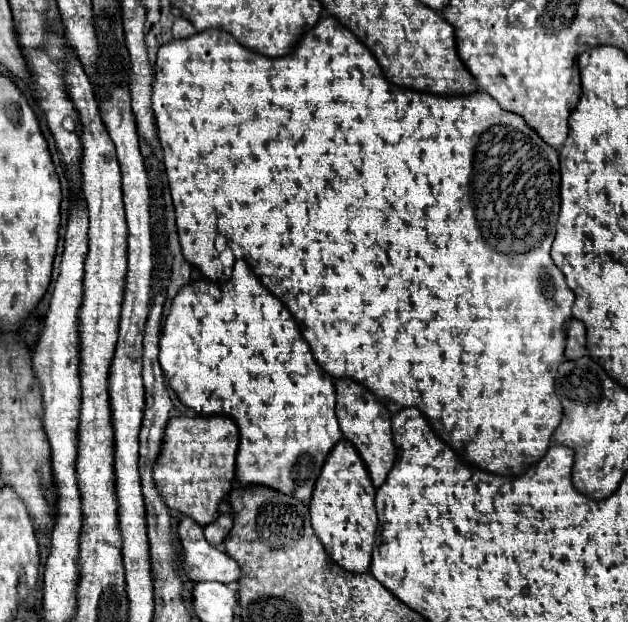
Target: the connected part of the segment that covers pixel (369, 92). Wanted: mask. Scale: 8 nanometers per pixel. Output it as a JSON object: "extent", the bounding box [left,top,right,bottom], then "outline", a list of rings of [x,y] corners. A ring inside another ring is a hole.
{"extent":[152,16,574,476],"outline":[[[332,16],[320,18],[320,22],[310,32],[306,32],[302,36],[302,42],[294,48],[294,52],[290,52],[284,58],[268,58],[268,56],[256,54],[256,52],[240,46],[230,34],[224,34],[222,30],[206,30],[206,32],[198,32],[186,40],[172,40],[172,42],[160,46],[154,70],[156,70],[156,76],[154,76],[154,88],[152,88],[152,104],[154,104],[158,138],[160,138],[162,150],[164,150],[164,168],[166,168],[170,194],[172,194],[174,208],[176,208],[176,226],[178,226],[178,236],[180,236],[180,246],[182,246],[184,258],[192,266],[196,266],[212,282],[226,282],[226,278],[230,278],[232,258],[246,260],[250,264],[250,268],[254,270],[254,274],[260,278],[260,282],[290,310],[294,320],[298,318],[302,336],[306,338],[306,334],[308,334],[306,340],[310,344],[312,356],[332,378],[352,378],[352,380],[360,382],[380,402],[384,402],[392,412],[396,412],[398,408],[406,408],[406,406],[414,406],[414,408],[422,410],[422,414],[430,422],[432,430],[444,442],[448,442],[450,448],[454,448],[454,450],[462,448],[462,454],[464,454],[468,464],[472,464],[480,470],[490,470],[492,474],[508,476],[508,474],[522,474],[528,466],[538,462],[544,456],[544,452],[548,450],[552,432],[556,430],[556,426],[562,420],[562,406],[560,406],[560,400],[554,392],[554,368],[564,360],[564,342],[566,340],[562,334],[562,324],[566,324],[572,318],[572,304],[574,304],[574,292],[568,288],[564,274],[558,270],[558,266],[550,258],[550,246],[552,246],[552,240],[556,234],[556,220],[558,220],[558,212],[560,212],[558,150],[548,146],[542,138],[538,138],[538,134],[524,122],[524,118],[502,110],[498,106],[498,102],[494,102],[494,98],[486,92],[474,92],[470,96],[434,96],[434,94],[416,92],[416,90],[408,90],[408,88],[396,88],[396,86],[392,92],[392,84],[384,78],[382,68],[378,66],[378,62],[370,54],[370,50],[358,38],[354,38],[354,34],[350,34],[350,30],[340,26],[340,22],[336,22],[336,18],[332,18]],[[558,328],[560,328],[560,346],[556,346],[552,342],[554,332]]]}

